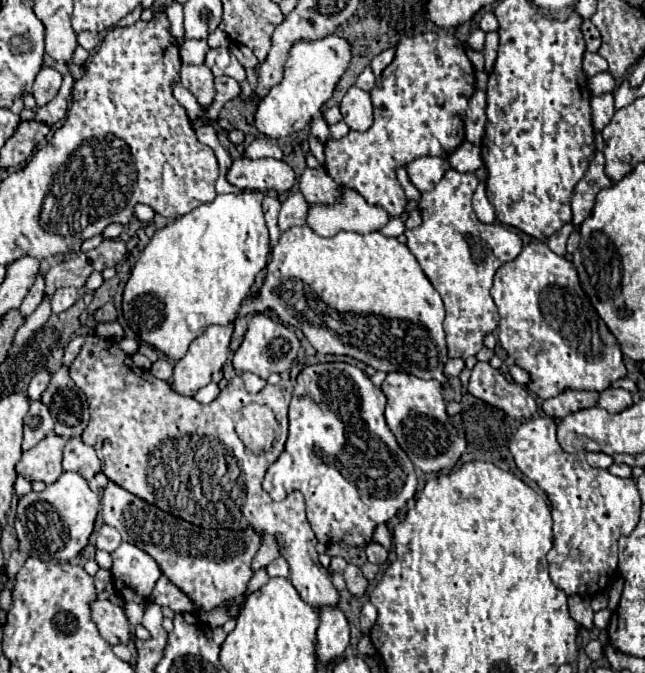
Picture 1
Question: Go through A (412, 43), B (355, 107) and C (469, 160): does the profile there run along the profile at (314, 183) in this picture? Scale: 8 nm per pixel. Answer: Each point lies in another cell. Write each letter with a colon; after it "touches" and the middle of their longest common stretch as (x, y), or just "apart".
A: touches (331, 177)
B: apart
C: apart

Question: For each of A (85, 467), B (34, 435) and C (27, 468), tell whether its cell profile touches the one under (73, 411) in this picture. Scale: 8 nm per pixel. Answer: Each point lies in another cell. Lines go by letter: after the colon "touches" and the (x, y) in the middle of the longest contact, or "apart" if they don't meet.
A: touches (72, 436)
B: touches (50, 413)
C: touches (59, 435)

